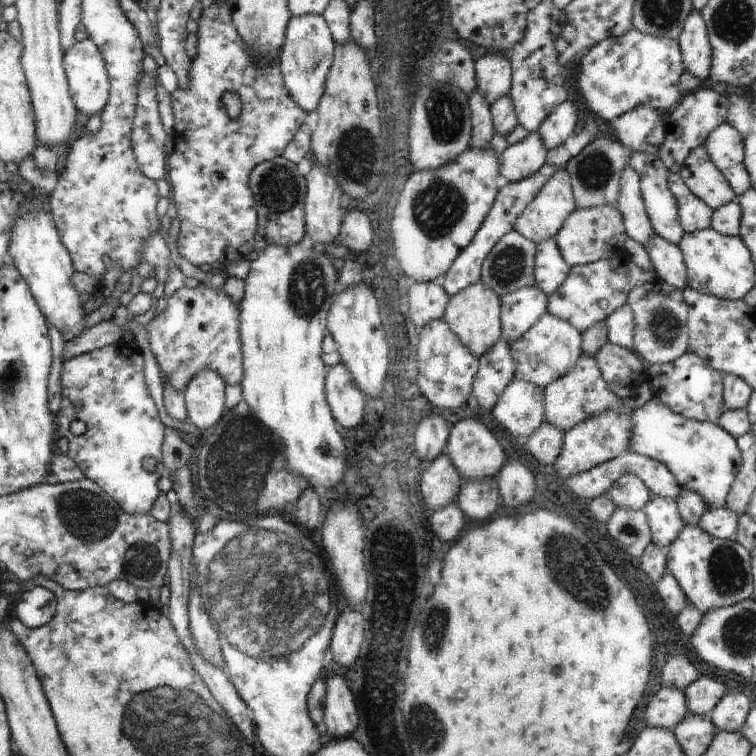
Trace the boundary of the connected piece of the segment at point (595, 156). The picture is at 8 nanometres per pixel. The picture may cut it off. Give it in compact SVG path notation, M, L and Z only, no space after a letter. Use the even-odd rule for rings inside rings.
M603 136L593 139L577 156L569 160L566 169L571 176L573 197L578 209L589 209L602 205L615 208L621 189L620 173L624 165L629 162L632 152L618 141L616 142L616 138L611 139L612 137Z

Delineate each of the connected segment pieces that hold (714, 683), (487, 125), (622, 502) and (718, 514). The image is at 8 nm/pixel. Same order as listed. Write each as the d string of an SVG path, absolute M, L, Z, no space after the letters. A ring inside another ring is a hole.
M700 676L682 690L686 697L686 706L690 714L708 716L718 701L728 691L726 686L714 678Z
M477 89L469 98L469 107L472 127L469 148L484 149L492 140L495 130L490 107L482 100Z
M623 474L606 493L616 507L642 511L651 499L651 490L635 474Z
M724 506L719 509L706 509L697 525L714 538L732 540L738 521L739 516Z

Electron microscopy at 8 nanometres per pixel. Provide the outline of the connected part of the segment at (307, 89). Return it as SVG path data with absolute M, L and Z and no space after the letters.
M305 14L288 21L279 65L290 98L307 114L318 108L326 77L333 63L335 45L323 15Z

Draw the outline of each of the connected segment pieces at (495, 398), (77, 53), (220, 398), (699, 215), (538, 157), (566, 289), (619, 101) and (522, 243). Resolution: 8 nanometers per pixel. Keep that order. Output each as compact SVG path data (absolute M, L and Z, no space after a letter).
M501 338L478 360L479 369L473 382L473 404L491 412L515 376L509 344Z
M90 37L81 42L75 41L68 49L67 54L63 56L63 63L70 96L72 96L77 110L86 116L100 114L109 97L110 81L102 53L96 44L92 42Z
M202 369L191 378L191 381L182 390L188 421L194 423L200 431L214 426L222 416L226 408L224 405L226 385L227 382L218 373L215 373L212 369Z
M669 173L668 186L677 200L678 216L682 230L692 234L711 228L713 210L694 196L679 174Z
M536 133L519 143L509 145L499 160L501 182L515 183L538 172L546 163L547 148Z
M597 260L580 267L572 267L566 280L547 296L547 312L568 321L579 333L583 333L626 305L628 293L634 287L656 283L658 280L660 278L656 271L645 271L634 261L628 265L625 262L615 264L611 260Z
M631 28L622 36L594 44L579 58L578 90L588 108L606 122L638 107L668 112L682 99L678 84L685 68L679 41L645 35Z
M514 230L505 234L488 253L481 266L481 283L500 300L517 290L535 286L534 267L537 244Z

